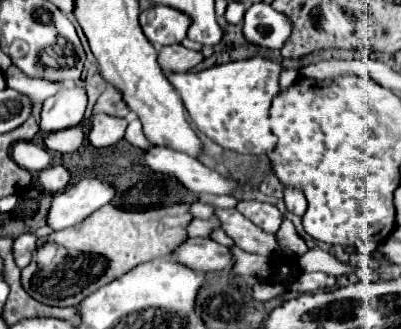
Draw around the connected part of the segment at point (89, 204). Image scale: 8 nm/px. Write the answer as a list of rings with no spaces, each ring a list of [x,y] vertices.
[[[85,178],[79,184],[53,196],[47,214],[47,226],[51,226],[53,230],[71,228],[101,206],[109,204],[111,196],[115,196],[115,190],[109,184],[103,184],[97,178]]]

